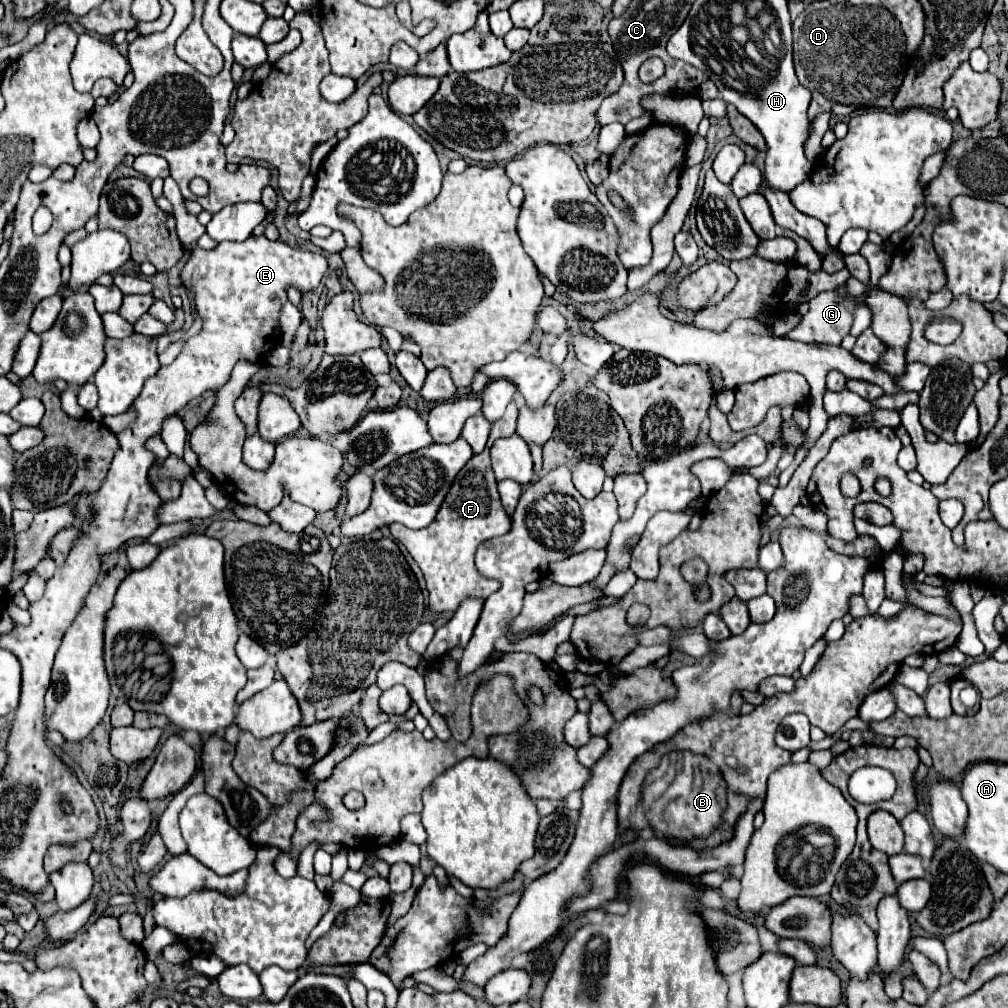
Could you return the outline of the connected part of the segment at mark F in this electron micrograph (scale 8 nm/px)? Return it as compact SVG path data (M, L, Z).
M512 401L504 417L492 425L488 447L480 455L474 455L468 465L462 467L462 471L456 475L446 499L442 501L442 509L438 509L438 515L434 517L434 523L422 529L408 529L402 523L390 523L388 527L392 537L404 543L412 559L422 569L428 585L428 611L434 615L446 611L454 613L464 597L486 599L500 587L496 579L486 579L484 575L478 575L478 569L474 565L474 553L482 541L506 535L510 531L512 519L506 515L500 503L496 479L490 465L490 447L498 437L510 437L516 431L516 417L518 411Z

